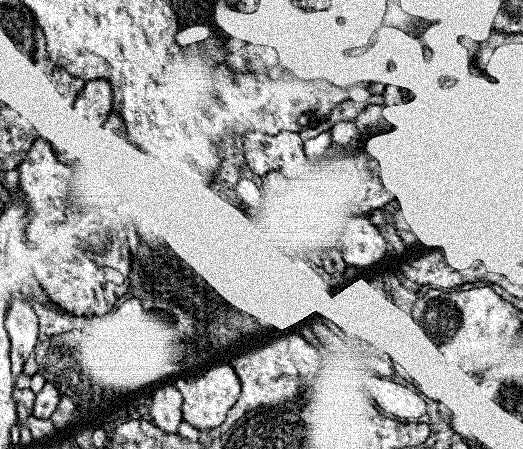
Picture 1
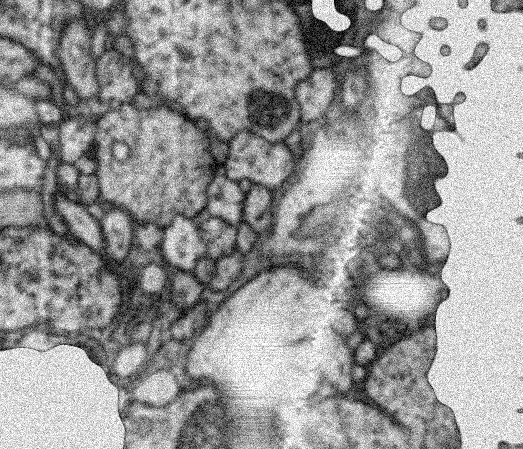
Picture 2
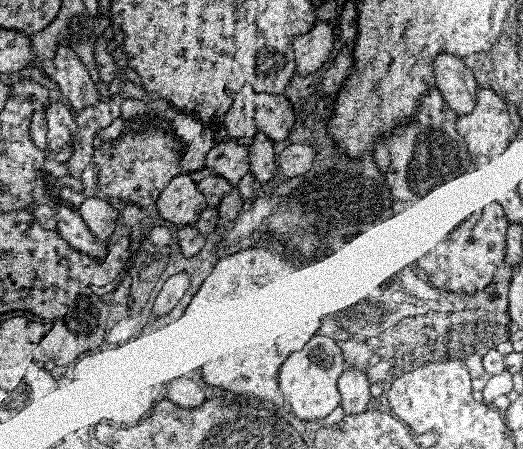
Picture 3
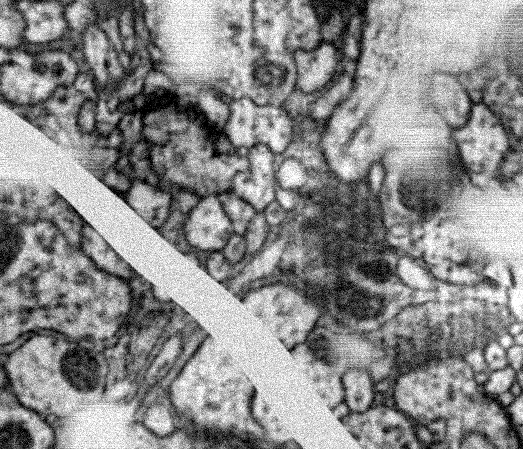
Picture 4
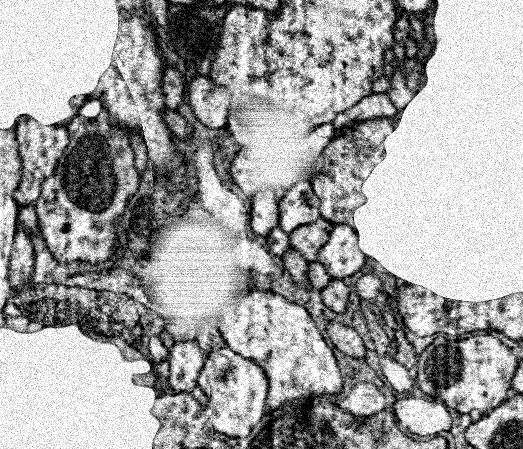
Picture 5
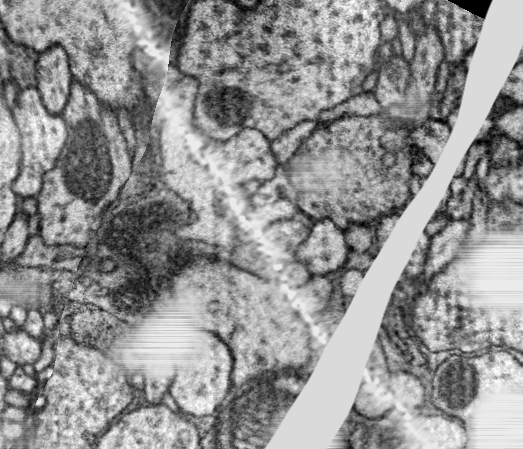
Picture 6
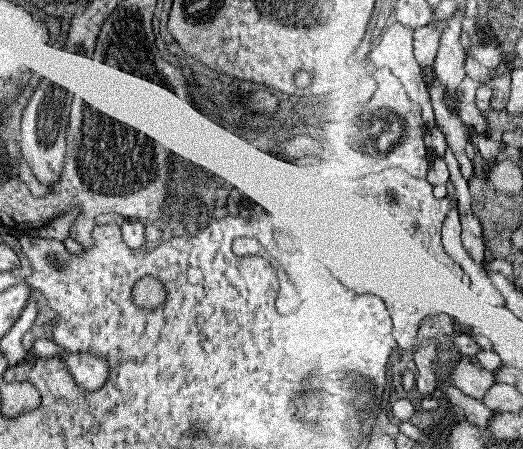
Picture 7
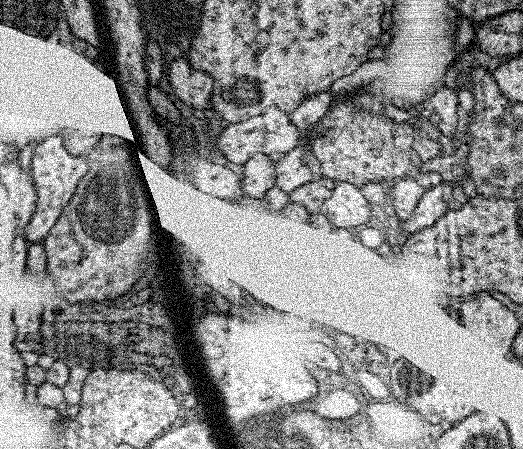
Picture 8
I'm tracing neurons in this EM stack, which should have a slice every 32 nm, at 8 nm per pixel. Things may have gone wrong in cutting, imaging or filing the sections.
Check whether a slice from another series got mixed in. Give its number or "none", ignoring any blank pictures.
7

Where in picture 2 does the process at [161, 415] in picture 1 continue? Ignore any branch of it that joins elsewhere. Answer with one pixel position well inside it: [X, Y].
[334, 359]

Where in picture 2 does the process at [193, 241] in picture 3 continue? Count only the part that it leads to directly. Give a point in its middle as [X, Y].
[187, 290]

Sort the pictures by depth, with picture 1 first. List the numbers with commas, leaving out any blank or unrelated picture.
1, 4, 3, 8, 5, 6, 2

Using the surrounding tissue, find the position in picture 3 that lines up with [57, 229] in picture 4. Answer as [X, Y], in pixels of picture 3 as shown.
[34, 215]

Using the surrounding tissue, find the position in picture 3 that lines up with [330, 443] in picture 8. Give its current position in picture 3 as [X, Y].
[193, 428]

